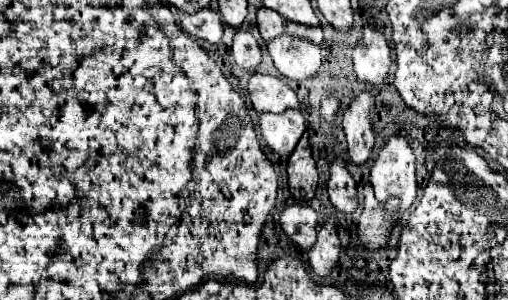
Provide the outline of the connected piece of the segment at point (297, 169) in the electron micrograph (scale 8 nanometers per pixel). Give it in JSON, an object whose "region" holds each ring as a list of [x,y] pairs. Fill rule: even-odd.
{"region":[[[309,130],[303,134],[303,138],[299,140],[299,146],[289,156],[287,174],[289,174],[291,194],[299,202],[307,204],[315,196],[315,188],[317,188],[317,166],[311,154]]]}

